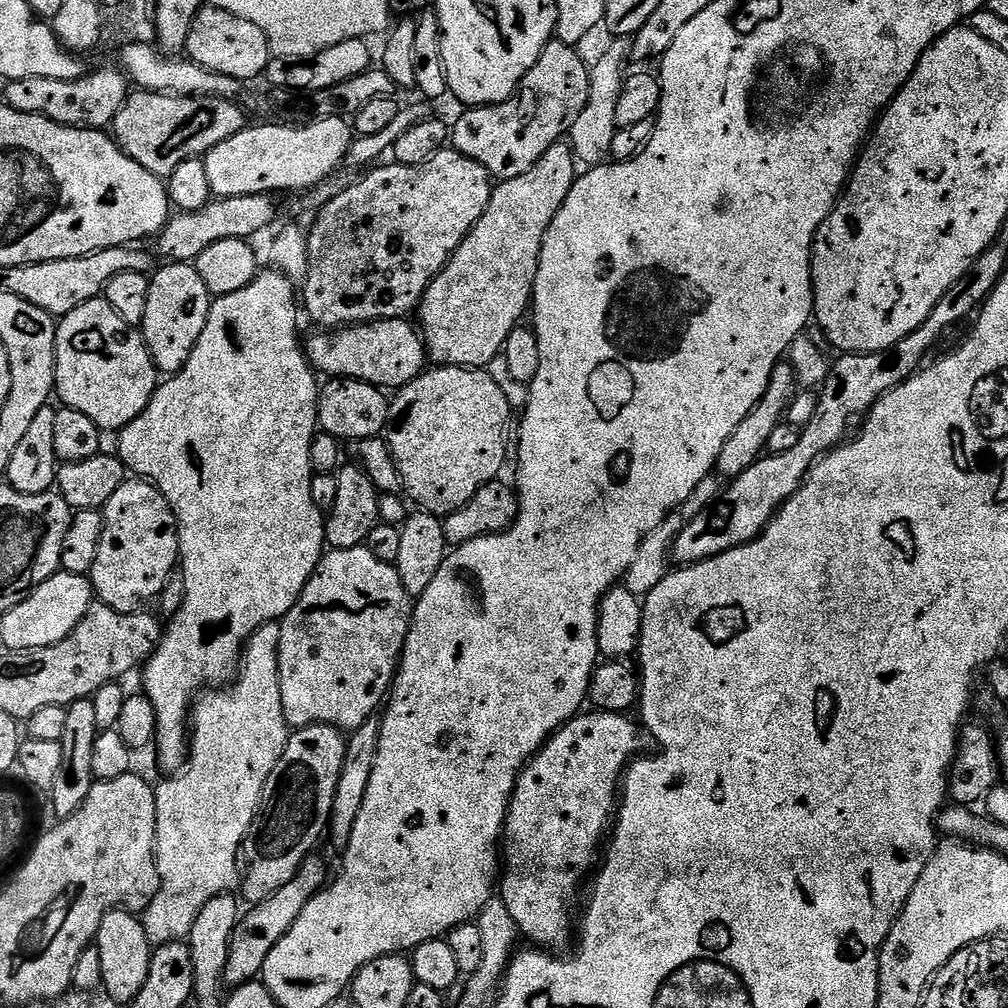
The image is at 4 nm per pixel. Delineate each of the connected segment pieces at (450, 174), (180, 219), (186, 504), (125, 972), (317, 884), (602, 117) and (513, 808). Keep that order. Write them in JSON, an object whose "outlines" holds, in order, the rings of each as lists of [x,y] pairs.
{"outlines":[[[[451,146],[445,147],[443,152],[434,154],[434,158],[430,158],[418,166],[388,162],[383,166],[373,167],[371,171],[361,176],[364,177],[357,184],[352,184],[349,188],[345,187],[328,205],[315,214],[311,221],[311,223],[313,222],[312,232],[310,228],[307,233],[310,262],[308,263],[308,273],[302,281],[302,287],[304,287],[302,308],[303,311],[305,308],[309,318],[314,323],[321,324],[324,327],[321,329],[324,330],[339,330],[354,324],[369,324],[371,320],[398,320],[415,313],[420,307],[420,299],[426,294],[430,282],[434,282],[436,275],[452,261],[452,256],[458,250],[458,246],[462,246],[466,234],[470,234],[470,230],[476,225],[478,218],[482,218],[494,187],[492,177],[488,175],[488,171],[481,164],[466,158]]],[[[242,195],[221,197],[211,201],[200,211],[179,213],[171,217],[167,226],[157,237],[159,252],[165,259],[179,262],[194,262],[202,250],[214,242],[251,239],[252,235],[268,227],[276,216],[269,195]]],[[[275,270],[261,271],[242,290],[234,294],[217,296],[212,301],[212,309],[206,318],[206,327],[202,329],[202,338],[194,346],[186,366],[178,373],[169,375],[168,380],[159,385],[156,393],[150,398],[146,410],[134,418],[125,428],[120,429],[119,458],[125,469],[133,477],[146,480],[153,484],[166,498],[176,515],[176,532],[180,535],[180,559],[178,561],[179,575],[184,578],[184,601],[180,611],[171,617],[169,626],[161,635],[156,651],[148,657],[143,665],[144,688],[143,695],[154,706],[156,711],[156,739],[154,749],[160,759],[160,768],[164,774],[175,774],[184,767],[190,755],[190,709],[194,704],[194,697],[201,690],[209,686],[224,686],[237,675],[242,663],[242,649],[251,640],[259,628],[264,624],[279,622],[285,614],[300,601],[302,590],[308,579],[320,565],[320,557],[326,551],[324,538],[325,513],[314,506],[314,497],[310,495],[310,482],[314,475],[310,466],[310,446],[312,439],[318,431],[316,419],[318,418],[318,398],[321,385],[316,384],[318,379],[305,349],[302,347],[302,336],[296,333],[296,308],[298,312],[298,296],[292,293],[293,283],[286,279],[282,273]]],[[[123,907],[113,908],[102,918],[94,946],[102,954],[102,988],[114,1003],[126,1006],[146,986],[146,974],[150,974],[150,958],[153,945],[148,941],[144,921],[137,913]]],[[[320,854],[310,855],[304,859],[302,866],[298,866],[298,874],[294,878],[290,878],[290,882],[286,882],[286,886],[282,886],[282,890],[274,890],[274,894],[270,894],[270,898],[266,898],[261,904],[251,905],[241,915],[232,935],[232,945],[228,951],[228,961],[224,967],[223,981],[225,985],[235,986],[237,984],[246,984],[250,980],[257,979],[263,973],[264,963],[270,954],[270,950],[274,950],[274,946],[278,946],[281,938],[294,926],[298,914],[302,914],[306,902],[310,898],[314,898],[316,893],[321,891],[329,883],[329,880],[330,872],[328,876],[327,862],[320,857]]],[[[616,38],[611,41],[612,45],[601,54],[588,69],[590,78],[590,90],[586,98],[586,106],[582,114],[570,129],[570,147],[576,155],[577,161],[584,166],[599,166],[611,157],[616,133],[616,119],[618,111],[618,94],[622,94],[622,86],[626,79],[624,63],[630,60],[630,44],[627,39]]],[[[591,711],[577,714],[567,724],[563,724],[524,765],[508,807],[508,821],[502,833],[502,879],[498,884],[498,896],[506,902],[506,910],[510,910],[510,918],[514,918],[519,935],[523,939],[525,936],[533,940],[536,943],[533,945],[540,950],[564,948],[571,936],[573,939],[574,916],[572,920],[568,913],[568,899],[575,894],[584,875],[588,871],[589,875],[597,863],[596,847],[600,839],[602,844],[609,835],[618,811],[618,789],[622,777],[641,751],[641,729],[635,723],[632,725],[627,715]]]]}

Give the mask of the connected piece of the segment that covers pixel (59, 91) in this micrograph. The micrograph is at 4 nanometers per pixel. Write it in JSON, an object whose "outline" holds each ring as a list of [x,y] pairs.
{"outline":[[[119,67],[89,71],[77,80],[54,78],[22,78],[13,80],[2,96],[3,103],[19,112],[33,112],[50,118],[68,128],[94,128],[104,130],[111,125],[130,95],[130,81]]]}

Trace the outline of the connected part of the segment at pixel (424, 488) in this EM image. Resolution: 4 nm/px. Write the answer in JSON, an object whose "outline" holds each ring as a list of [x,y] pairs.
{"outline":[[[451,366],[429,367],[406,387],[399,389],[391,397],[390,404],[393,409],[404,408],[404,413],[396,429],[394,424],[387,433],[386,443],[392,450],[403,491],[413,505],[416,503],[417,509],[441,518],[454,514],[454,510],[462,510],[462,506],[466,506],[466,502],[470,502],[470,498],[474,498],[482,486],[501,475],[504,455],[510,452],[505,429],[514,409],[507,404],[498,382],[494,382],[487,371]]]}

